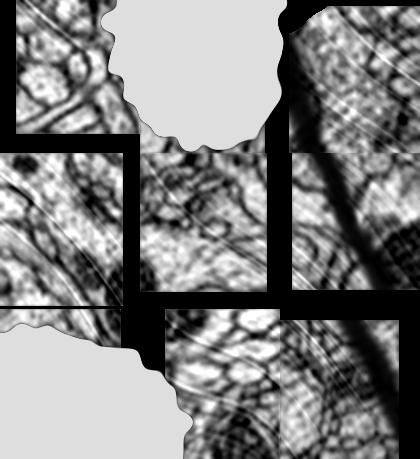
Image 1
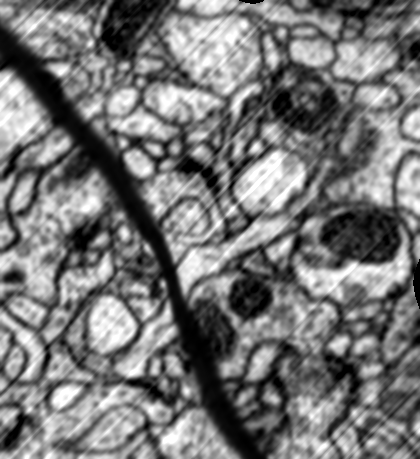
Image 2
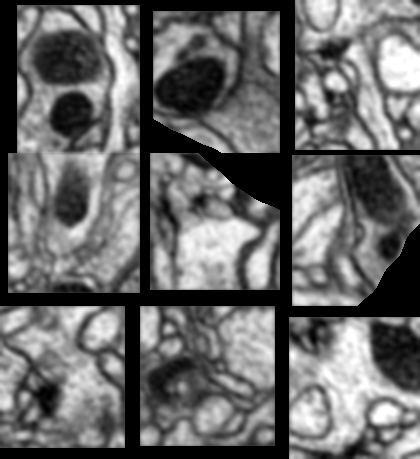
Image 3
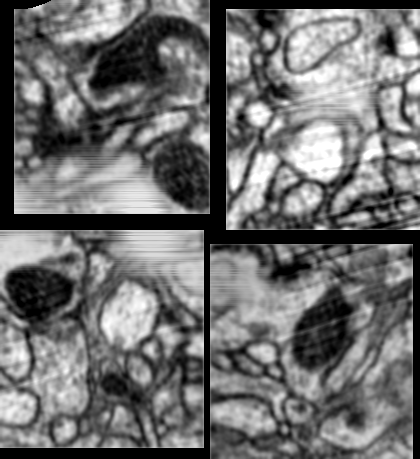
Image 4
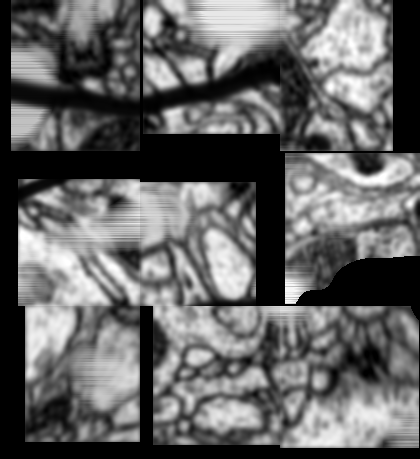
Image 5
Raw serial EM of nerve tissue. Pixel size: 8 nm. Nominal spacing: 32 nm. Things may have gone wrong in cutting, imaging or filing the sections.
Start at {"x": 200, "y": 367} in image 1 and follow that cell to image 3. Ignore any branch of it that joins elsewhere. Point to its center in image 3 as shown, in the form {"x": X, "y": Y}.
{"x": 30, "y": 216}

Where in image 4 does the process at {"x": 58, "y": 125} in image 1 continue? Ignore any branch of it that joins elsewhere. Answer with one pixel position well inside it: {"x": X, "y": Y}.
{"x": 405, "y": 149}

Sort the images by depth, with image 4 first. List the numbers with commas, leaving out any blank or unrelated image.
4, 5, 3, 2, 1

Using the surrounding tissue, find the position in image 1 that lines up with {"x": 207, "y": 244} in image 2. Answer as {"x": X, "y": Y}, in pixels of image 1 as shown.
{"x": 311, "y": 223}

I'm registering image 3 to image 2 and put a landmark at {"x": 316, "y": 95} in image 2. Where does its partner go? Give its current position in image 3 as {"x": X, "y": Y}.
{"x": 178, "y": 395}

